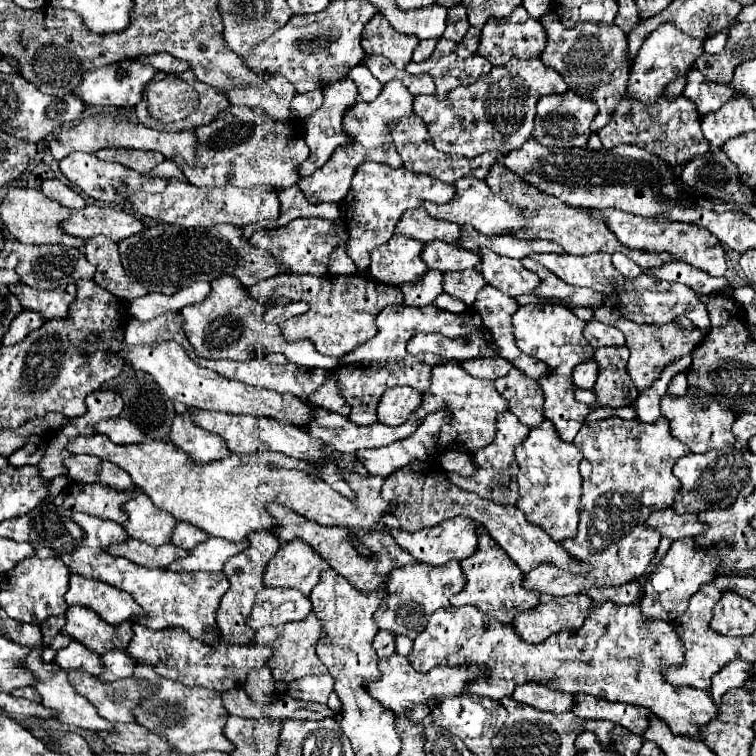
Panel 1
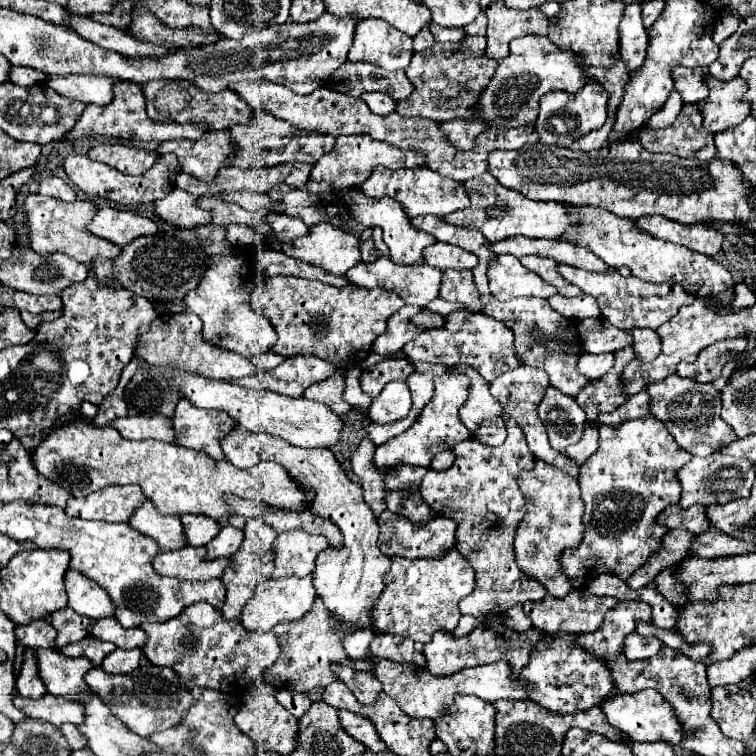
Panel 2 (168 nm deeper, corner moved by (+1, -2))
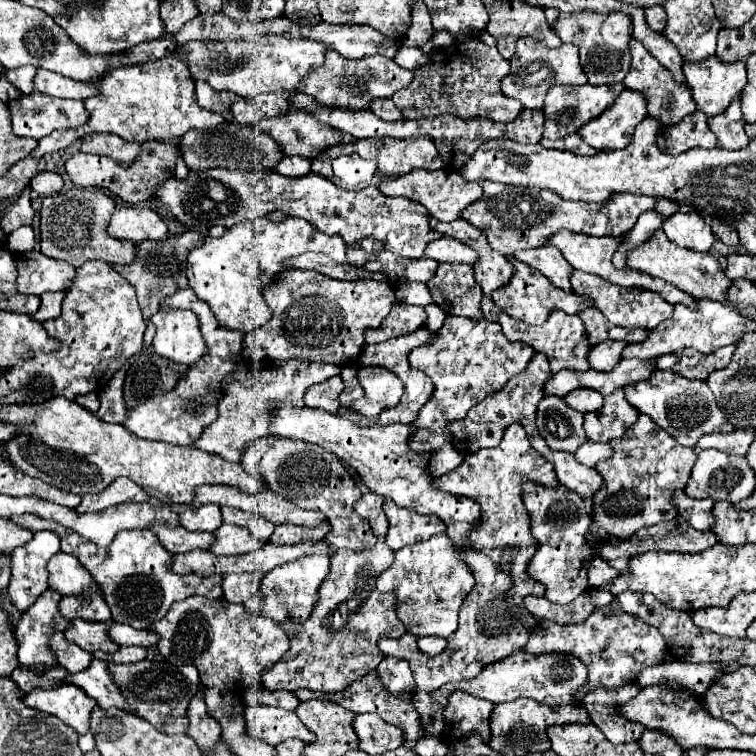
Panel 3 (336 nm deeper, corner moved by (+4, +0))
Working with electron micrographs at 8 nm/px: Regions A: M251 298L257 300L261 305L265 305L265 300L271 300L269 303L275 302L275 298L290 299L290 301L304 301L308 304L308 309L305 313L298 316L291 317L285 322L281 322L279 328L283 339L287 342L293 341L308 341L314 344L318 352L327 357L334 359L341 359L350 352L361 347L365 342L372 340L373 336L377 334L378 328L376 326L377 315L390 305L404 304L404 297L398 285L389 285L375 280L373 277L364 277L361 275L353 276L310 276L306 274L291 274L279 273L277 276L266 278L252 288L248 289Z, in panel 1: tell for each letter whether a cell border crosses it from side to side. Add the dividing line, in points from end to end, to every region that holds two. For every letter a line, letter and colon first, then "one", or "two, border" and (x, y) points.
A: one

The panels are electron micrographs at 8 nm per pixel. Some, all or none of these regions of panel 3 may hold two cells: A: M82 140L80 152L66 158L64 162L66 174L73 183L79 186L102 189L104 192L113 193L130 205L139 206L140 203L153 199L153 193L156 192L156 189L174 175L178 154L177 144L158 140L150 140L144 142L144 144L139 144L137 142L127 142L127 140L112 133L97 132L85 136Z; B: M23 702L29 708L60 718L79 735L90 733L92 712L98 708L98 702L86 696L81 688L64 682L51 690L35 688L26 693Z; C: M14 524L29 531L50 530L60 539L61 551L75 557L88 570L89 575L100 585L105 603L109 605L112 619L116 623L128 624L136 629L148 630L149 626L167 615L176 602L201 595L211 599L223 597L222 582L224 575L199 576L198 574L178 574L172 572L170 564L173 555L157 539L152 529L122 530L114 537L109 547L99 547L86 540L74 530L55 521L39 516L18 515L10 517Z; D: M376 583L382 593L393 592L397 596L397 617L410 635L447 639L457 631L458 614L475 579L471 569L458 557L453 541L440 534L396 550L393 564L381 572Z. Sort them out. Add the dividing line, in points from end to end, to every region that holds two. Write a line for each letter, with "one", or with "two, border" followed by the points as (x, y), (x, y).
A: two, border (141, 144), (138, 154), (128, 164), (116, 161), (108, 155), (80, 152)
B: one
C: one
D: one

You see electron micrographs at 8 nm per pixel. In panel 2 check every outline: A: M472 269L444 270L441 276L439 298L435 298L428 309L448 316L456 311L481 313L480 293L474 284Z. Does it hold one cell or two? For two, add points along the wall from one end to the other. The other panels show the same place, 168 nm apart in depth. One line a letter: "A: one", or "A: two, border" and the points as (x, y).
A: two, border (439, 298), (460, 303), (466, 309)

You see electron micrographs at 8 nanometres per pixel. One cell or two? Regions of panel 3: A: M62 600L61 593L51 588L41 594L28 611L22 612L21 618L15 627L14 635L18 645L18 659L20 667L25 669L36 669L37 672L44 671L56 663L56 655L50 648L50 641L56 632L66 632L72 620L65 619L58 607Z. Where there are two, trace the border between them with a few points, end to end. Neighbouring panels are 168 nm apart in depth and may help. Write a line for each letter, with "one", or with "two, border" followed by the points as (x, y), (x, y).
A: one

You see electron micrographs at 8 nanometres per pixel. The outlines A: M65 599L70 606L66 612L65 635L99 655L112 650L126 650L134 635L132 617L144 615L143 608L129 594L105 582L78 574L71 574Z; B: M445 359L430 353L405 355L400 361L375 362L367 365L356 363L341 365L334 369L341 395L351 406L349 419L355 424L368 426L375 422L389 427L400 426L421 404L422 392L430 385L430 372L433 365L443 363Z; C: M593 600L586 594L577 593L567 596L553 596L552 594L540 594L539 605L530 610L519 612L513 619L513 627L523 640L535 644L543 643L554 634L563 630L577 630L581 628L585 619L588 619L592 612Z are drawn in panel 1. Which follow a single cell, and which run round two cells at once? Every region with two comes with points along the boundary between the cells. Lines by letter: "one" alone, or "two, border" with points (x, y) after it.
A: two, border (70, 607), (89, 607), (108, 623), (115, 624), (125, 620), (131, 621)
B: two, border (421, 392), (408, 385), (390, 386), (380, 396), (376, 405), (375, 415), (377, 421)
C: one

